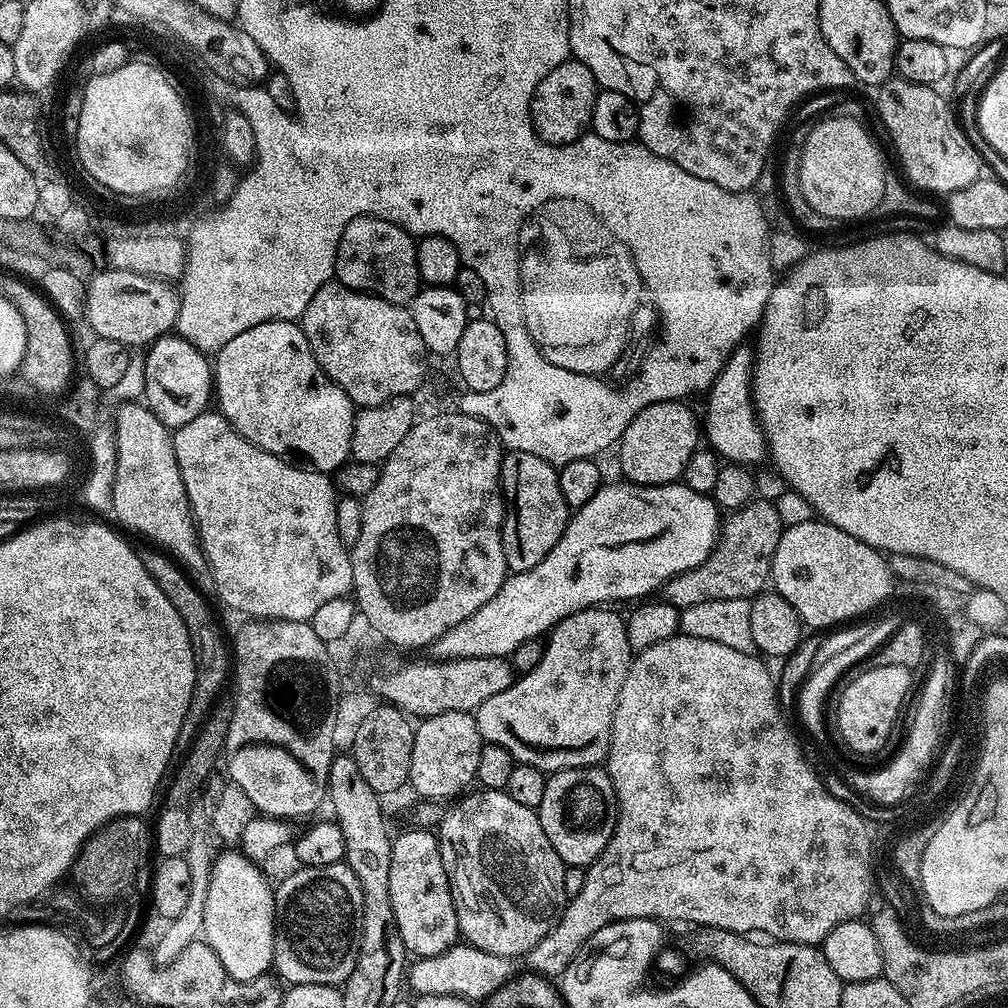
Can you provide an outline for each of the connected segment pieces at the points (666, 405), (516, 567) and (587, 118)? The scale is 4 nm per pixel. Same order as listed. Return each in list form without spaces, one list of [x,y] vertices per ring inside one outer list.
[[[663,400],[646,406],[626,426],[622,434],[620,468],[624,471],[623,479],[634,484],[671,484],[679,481],[686,470],[690,454],[701,443],[702,428],[698,416],[688,409],[687,403],[678,400]]]
[[[505,451],[504,461],[500,464],[500,486],[504,498],[502,546],[506,554],[508,570],[512,574],[525,572],[538,566],[538,562],[542,562],[542,558],[546,558],[546,554],[550,554],[550,550],[554,550],[558,538],[562,538],[568,525],[570,509],[566,498],[562,498],[562,486],[558,486],[557,465],[538,458],[538,454]]]
[[[575,58],[554,66],[536,87],[532,99],[532,129],[546,144],[573,144],[589,131],[598,85],[594,74]]]

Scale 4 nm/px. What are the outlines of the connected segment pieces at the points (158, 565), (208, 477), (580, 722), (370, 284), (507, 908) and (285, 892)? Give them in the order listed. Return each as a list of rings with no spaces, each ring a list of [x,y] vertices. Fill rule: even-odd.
[[[163,551],[144,552],[142,559],[146,570],[150,570],[150,578],[158,582],[162,589],[162,594],[170,598],[170,606],[178,610],[182,622],[186,622],[186,630],[192,639],[192,649],[196,659],[196,681],[194,682],[194,694],[190,706],[186,710],[186,718],[182,722],[182,730],[178,734],[176,752],[187,753],[188,747],[192,745],[192,740],[196,736],[196,731],[203,724],[205,716],[212,711],[213,704],[216,703],[220,692],[224,688],[224,683],[230,680],[230,648],[224,645],[224,636],[220,633],[220,628],[216,625],[216,616],[212,613],[210,605],[204,601],[204,596],[188,581],[188,576],[175,564],[177,562],[171,555]]]
[[[205,410],[194,422],[186,422],[186,426],[172,432],[174,455],[185,482],[186,494],[189,495],[190,506],[195,516],[196,527],[200,533],[203,545],[203,559],[208,559],[208,568],[212,571],[212,580],[216,583],[216,592],[220,600],[228,608],[237,608],[245,612],[248,618],[263,618],[266,620],[303,620],[311,621],[314,610],[322,606],[322,602],[330,602],[339,596],[348,596],[352,592],[352,557],[345,548],[342,538],[338,538],[338,522],[336,521],[336,501],[338,492],[332,489],[327,475],[311,467],[295,468],[287,464],[283,455],[267,452],[251,444],[244,436],[238,435],[232,423],[219,411]]]
[[[597,606],[587,608],[581,612],[570,614],[561,624],[556,625],[550,633],[550,639],[545,643],[544,653],[534,670],[523,673],[515,683],[511,684],[506,690],[486,698],[482,706],[478,706],[474,713],[478,734],[485,744],[497,744],[502,746],[512,757],[516,759],[517,764],[529,764],[546,774],[570,770],[571,768],[595,768],[603,765],[608,758],[608,747],[610,746],[610,734],[612,733],[612,723],[614,722],[614,710],[618,706],[618,694],[622,694],[622,682],[626,682],[626,674],[632,665],[633,651],[630,642],[626,638],[626,620],[623,615],[612,612],[611,607]]]
[[[359,216],[342,230],[342,238],[338,242],[336,255],[335,279],[359,292],[370,292],[373,296],[380,296],[386,302],[411,305],[412,299],[419,294],[422,281],[418,274],[418,256],[416,254],[417,241],[412,233],[399,228],[394,222],[386,222],[377,216]]]
[[[476,790],[465,795],[460,802],[438,824],[440,854],[448,879],[451,880],[459,935],[478,950],[486,950],[490,954],[527,957],[529,950],[538,946],[546,934],[550,934],[568,905],[570,897],[566,894],[564,860],[558,858],[558,850],[550,846],[550,838],[546,838],[546,830],[542,830],[537,809],[514,802],[508,792]]]
[[[344,862],[324,867],[304,866],[290,874],[285,881],[277,883],[274,895],[276,933],[272,963],[275,975],[281,981],[288,980],[289,985],[306,983],[343,985],[344,981],[350,978],[356,965],[362,934],[362,890],[358,878],[354,878],[354,870],[350,870]]]

